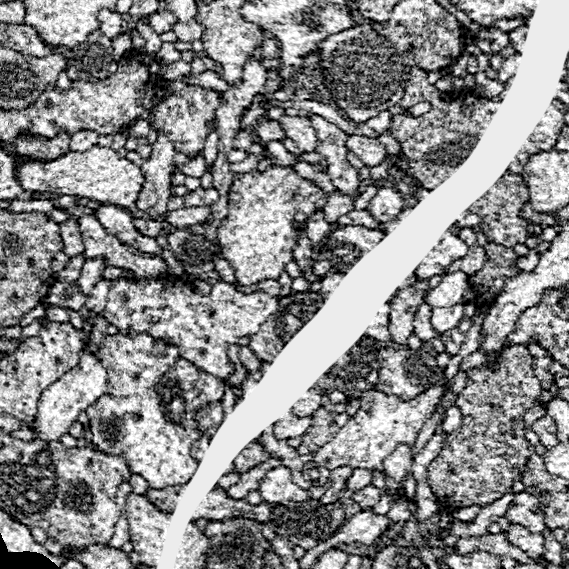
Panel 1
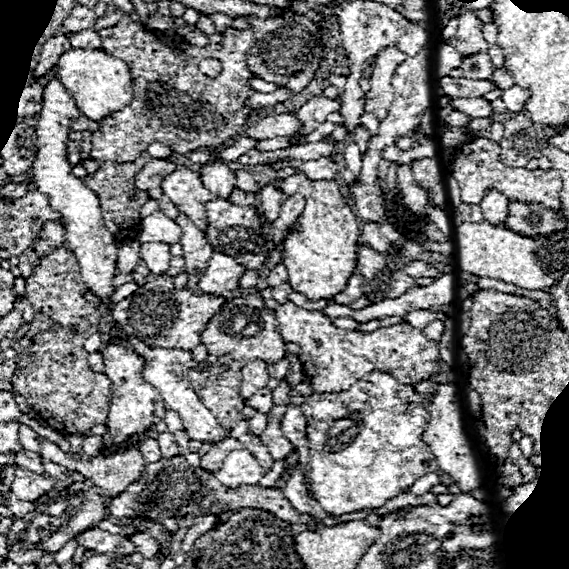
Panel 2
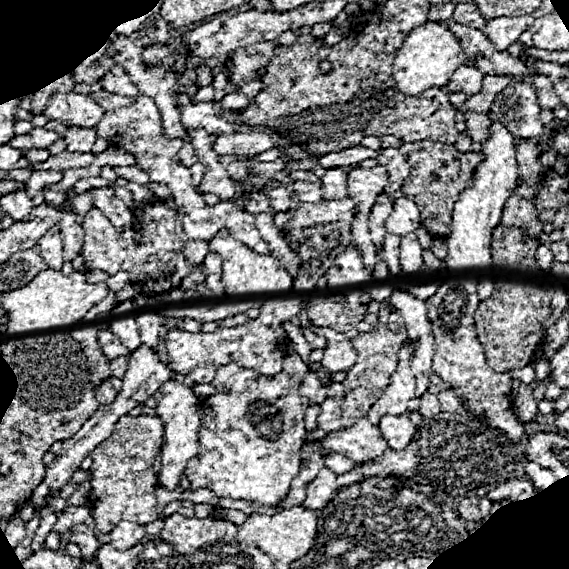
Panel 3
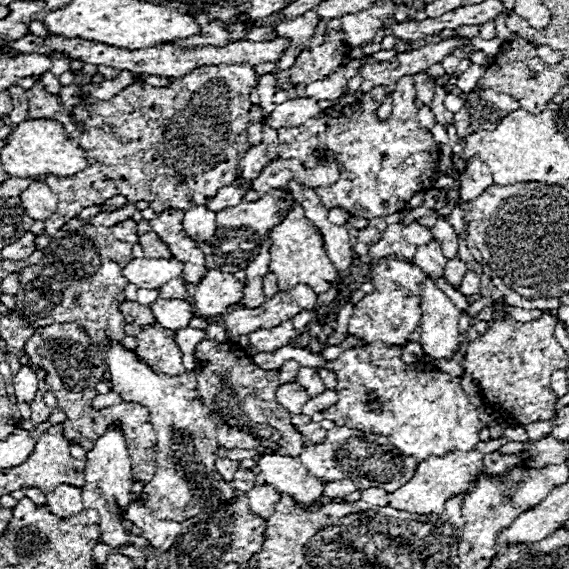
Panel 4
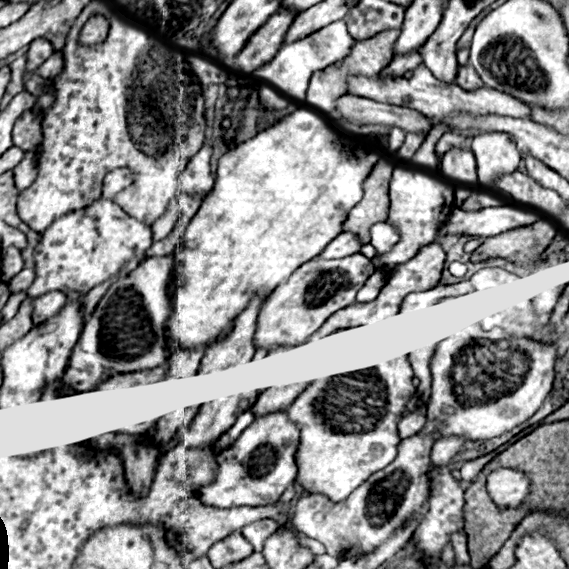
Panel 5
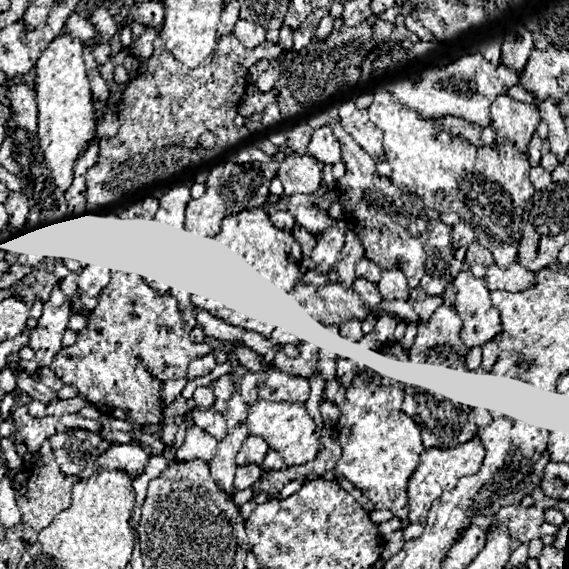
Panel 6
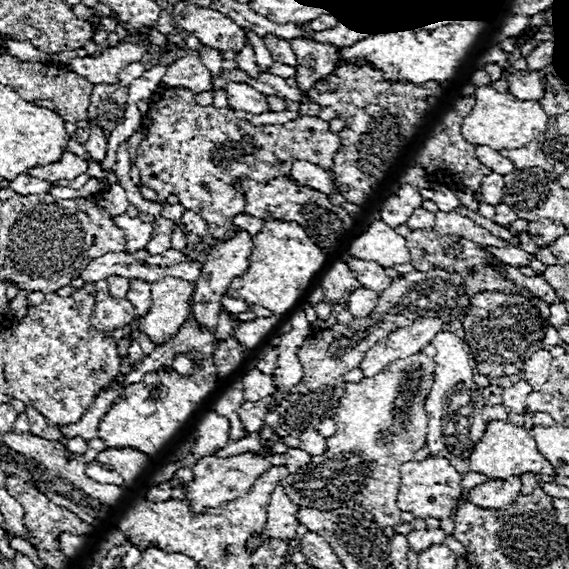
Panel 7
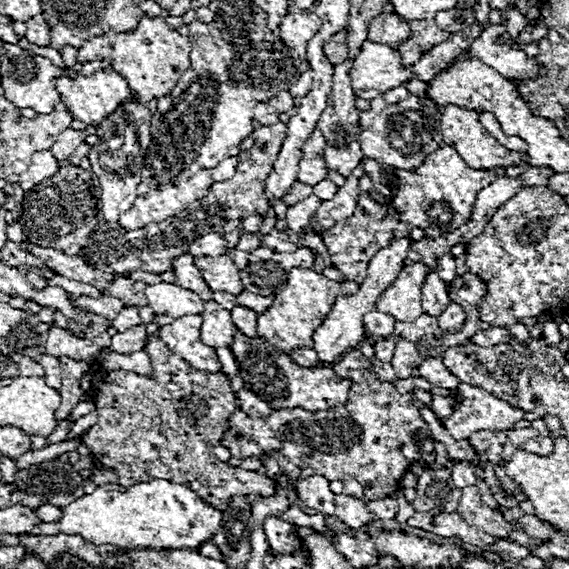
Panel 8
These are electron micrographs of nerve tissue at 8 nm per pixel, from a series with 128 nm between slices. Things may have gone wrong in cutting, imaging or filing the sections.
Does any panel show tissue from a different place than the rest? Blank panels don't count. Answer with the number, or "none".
5

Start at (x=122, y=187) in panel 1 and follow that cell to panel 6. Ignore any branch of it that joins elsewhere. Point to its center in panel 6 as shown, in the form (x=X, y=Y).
(x=85, y=554)

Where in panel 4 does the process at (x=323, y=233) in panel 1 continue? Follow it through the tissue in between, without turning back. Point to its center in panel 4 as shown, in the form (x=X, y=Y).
(x=255, y=159)

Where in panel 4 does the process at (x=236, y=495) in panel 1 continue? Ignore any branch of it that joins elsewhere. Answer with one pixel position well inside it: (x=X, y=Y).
(x=240, y=399)

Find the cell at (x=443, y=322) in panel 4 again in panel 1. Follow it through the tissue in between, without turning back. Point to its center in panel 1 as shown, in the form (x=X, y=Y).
(x=60, y=407)

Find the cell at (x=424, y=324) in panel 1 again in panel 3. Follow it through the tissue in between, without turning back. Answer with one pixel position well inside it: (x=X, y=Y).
(x=391, y=250)

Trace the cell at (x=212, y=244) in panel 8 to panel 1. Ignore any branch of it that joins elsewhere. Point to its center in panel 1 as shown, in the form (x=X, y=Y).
(x=443, y=320)

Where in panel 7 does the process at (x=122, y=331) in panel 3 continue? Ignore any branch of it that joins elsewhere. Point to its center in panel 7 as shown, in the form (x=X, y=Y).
(x=138, y=235)

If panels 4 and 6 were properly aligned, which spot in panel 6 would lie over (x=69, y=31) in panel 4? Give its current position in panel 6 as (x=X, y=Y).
(x=75, y=44)

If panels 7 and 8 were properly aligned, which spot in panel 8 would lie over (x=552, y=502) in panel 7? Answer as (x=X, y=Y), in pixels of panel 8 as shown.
(x=45, y=32)

